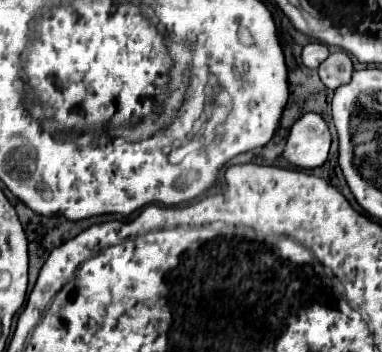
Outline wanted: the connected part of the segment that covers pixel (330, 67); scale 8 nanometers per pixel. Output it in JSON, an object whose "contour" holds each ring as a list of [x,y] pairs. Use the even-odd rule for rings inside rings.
{"contour":[[[331,52],[327,56],[327,60],[321,62],[321,66],[319,66],[319,78],[331,90],[349,82],[351,72],[353,72],[353,64],[345,52]]]}

